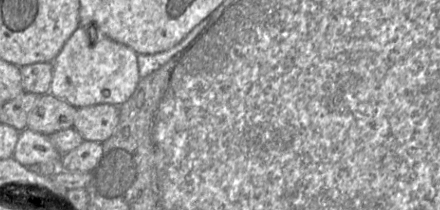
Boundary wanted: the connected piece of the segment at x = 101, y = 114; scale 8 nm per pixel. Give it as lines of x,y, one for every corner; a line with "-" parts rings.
98,104
76,108
73,128
84,141
102,143
114,132
119,122
119,106

